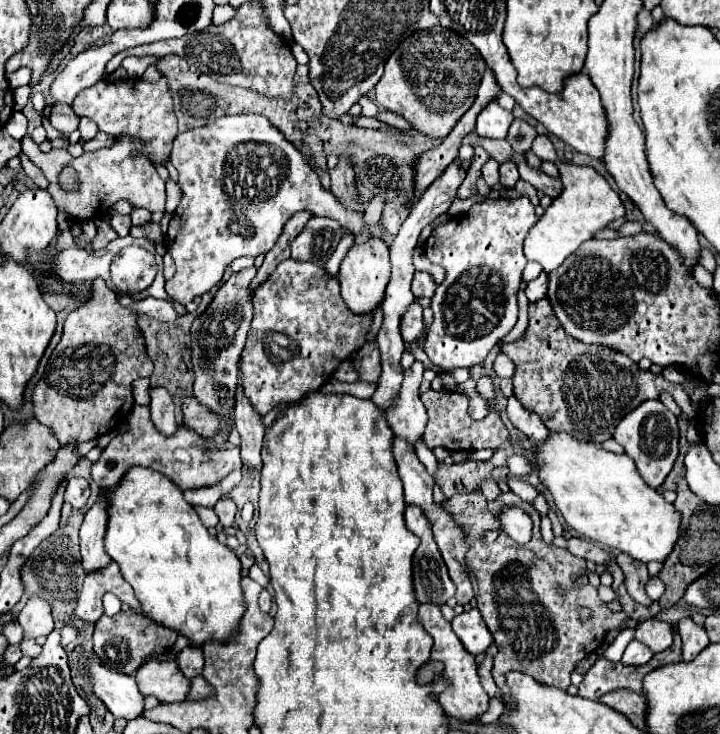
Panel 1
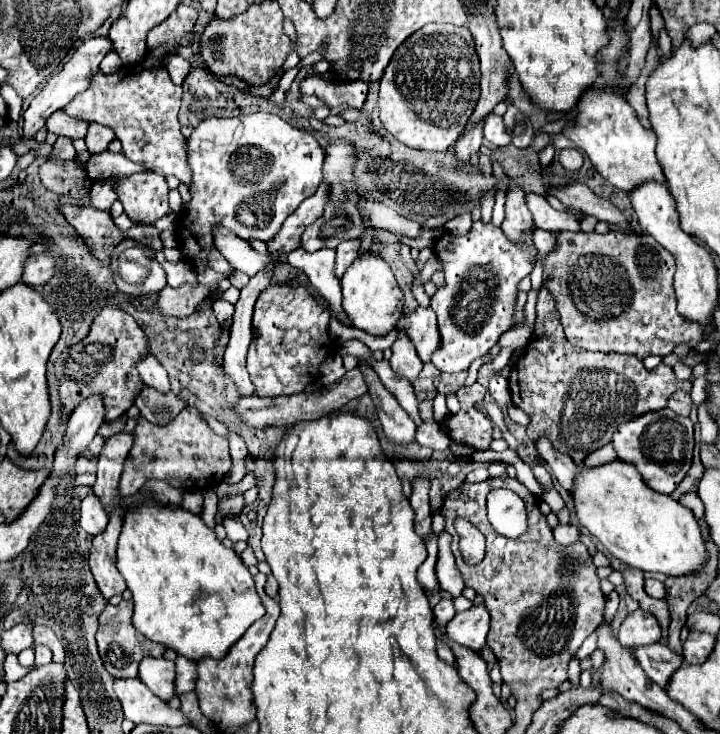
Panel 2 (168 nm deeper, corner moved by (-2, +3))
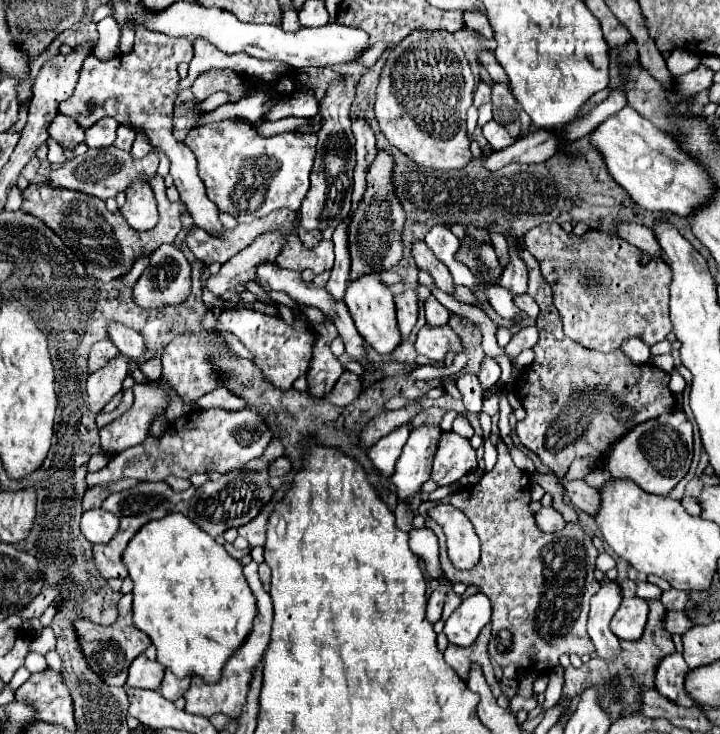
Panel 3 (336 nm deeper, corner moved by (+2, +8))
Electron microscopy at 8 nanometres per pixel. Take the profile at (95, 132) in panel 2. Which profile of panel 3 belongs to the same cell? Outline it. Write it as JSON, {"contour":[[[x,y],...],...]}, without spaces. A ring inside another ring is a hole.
{"contour":[[[112,117],[100,119],[96,125],[92,125],[92,129],[86,131],[84,143],[88,147],[110,147],[116,139],[116,129],[118,129],[116,119],[112,119]]]}

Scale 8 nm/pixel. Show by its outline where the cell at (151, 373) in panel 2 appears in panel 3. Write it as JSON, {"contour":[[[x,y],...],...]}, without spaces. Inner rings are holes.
{"contour":[[[110,323],[108,325],[108,337],[118,347],[118,351],[124,355],[130,355],[132,361],[136,361],[146,349],[142,335],[134,329],[122,325],[122,323]]]}

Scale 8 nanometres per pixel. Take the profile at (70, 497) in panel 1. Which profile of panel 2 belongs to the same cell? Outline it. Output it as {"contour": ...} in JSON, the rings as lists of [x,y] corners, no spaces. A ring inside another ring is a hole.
{"contour":[[[88,494],[80,504],[80,526],[90,536],[96,536],[104,532],[106,524],[108,524],[108,516],[104,514],[104,508],[100,506],[100,502],[96,502],[94,494]]]}

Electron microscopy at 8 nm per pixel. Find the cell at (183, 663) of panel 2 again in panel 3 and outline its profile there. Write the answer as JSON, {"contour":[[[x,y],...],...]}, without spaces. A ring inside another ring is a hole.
{"contour":[[[164,673],[164,679],[162,679],[162,685],[160,685],[160,693],[162,693],[162,697],[166,697],[168,701],[176,701],[178,697],[182,697],[184,693],[186,693],[186,689],[188,689],[188,685],[190,685],[190,679],[186,677],[184,681],[180,681],[178,677],[174,677],[172,673]]]}

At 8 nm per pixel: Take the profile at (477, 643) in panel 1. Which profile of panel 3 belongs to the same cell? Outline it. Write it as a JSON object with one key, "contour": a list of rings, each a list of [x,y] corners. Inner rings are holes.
{"contour":[[[476,593],[454,609],[454,613],[446,619],[444,633],[450,643],[468,647],[476,641],[480,629],[490,621],[490,601],[482,593]]]}

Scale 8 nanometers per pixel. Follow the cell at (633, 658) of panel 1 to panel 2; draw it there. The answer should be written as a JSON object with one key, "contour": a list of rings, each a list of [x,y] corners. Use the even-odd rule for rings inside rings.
{"contour":[[[664,644],[636,646],[636,648],[628,648],[628,650],[634,654],[638,664],[642,666],[642,670],[662,688],[666,688],[670,674],[674,674],[674,670],[678,670],[682,664],[682,658],[678,654],[674,654],[672,650],[668,650]]]}

